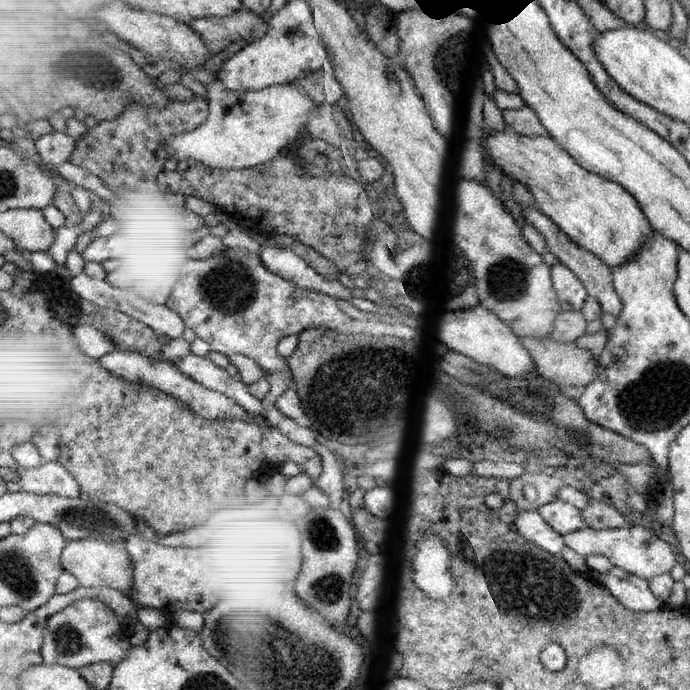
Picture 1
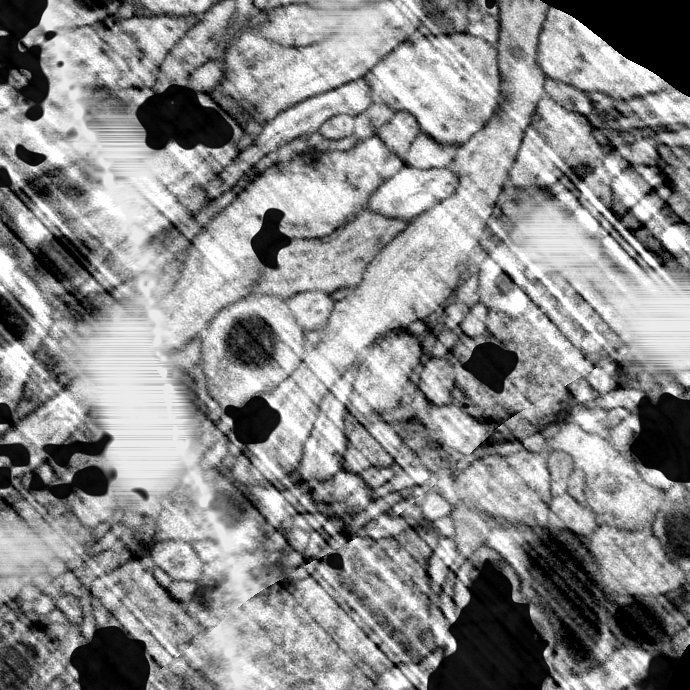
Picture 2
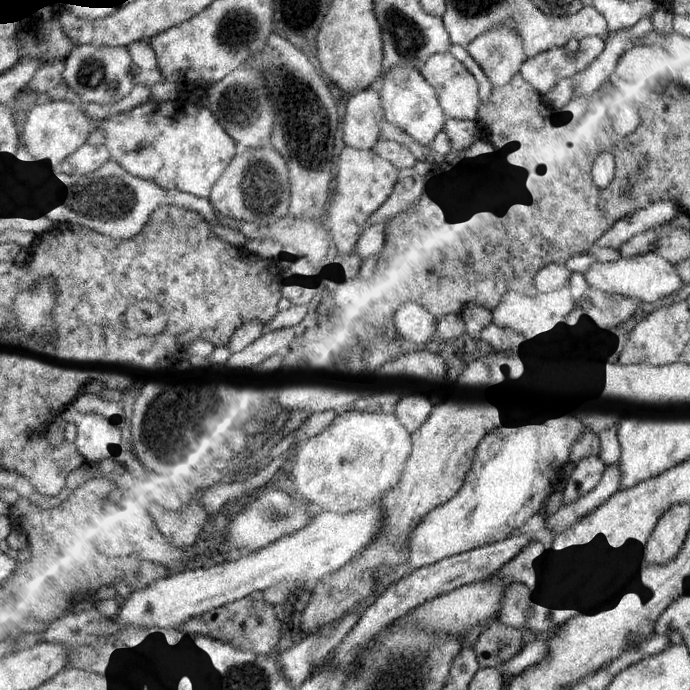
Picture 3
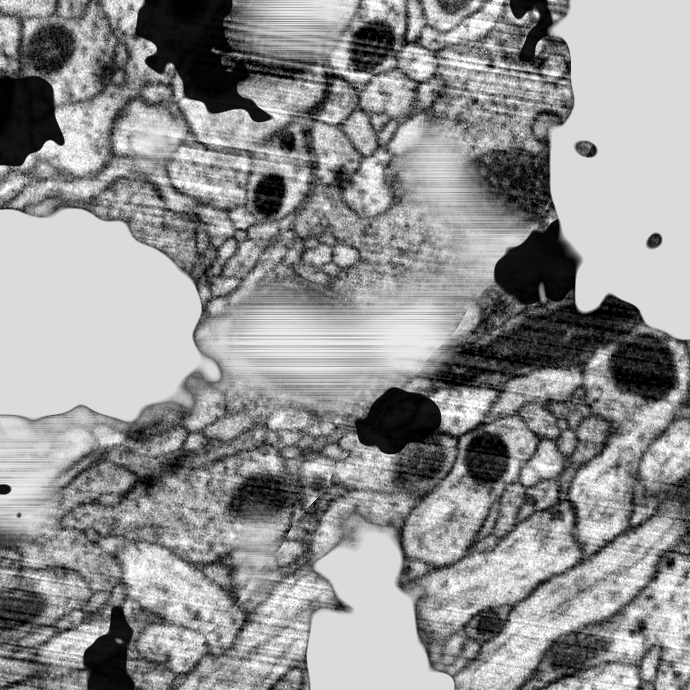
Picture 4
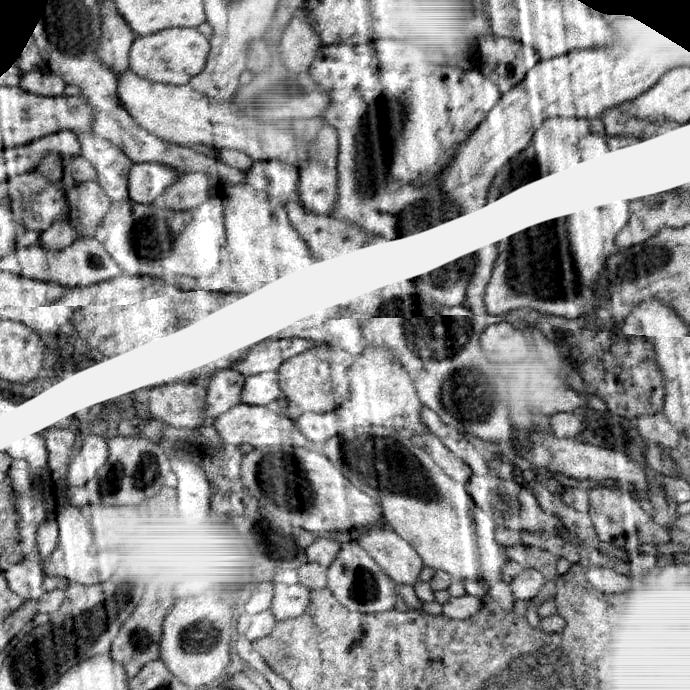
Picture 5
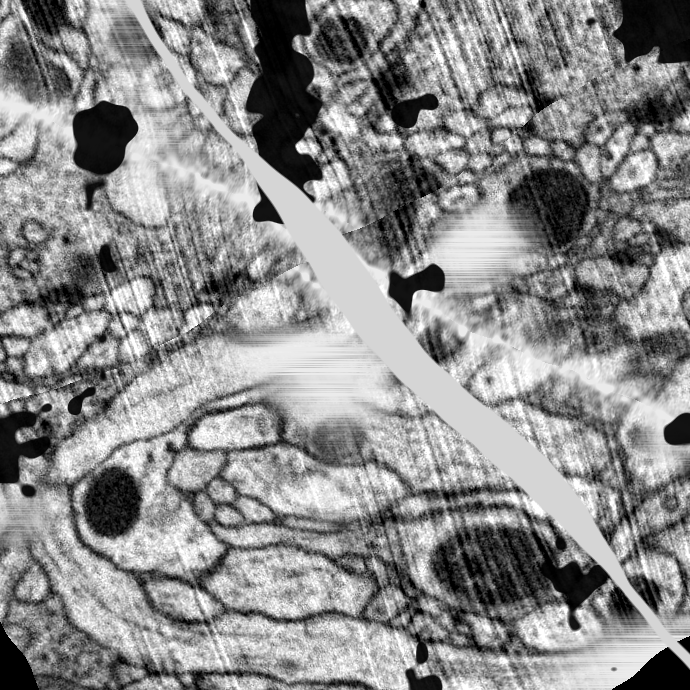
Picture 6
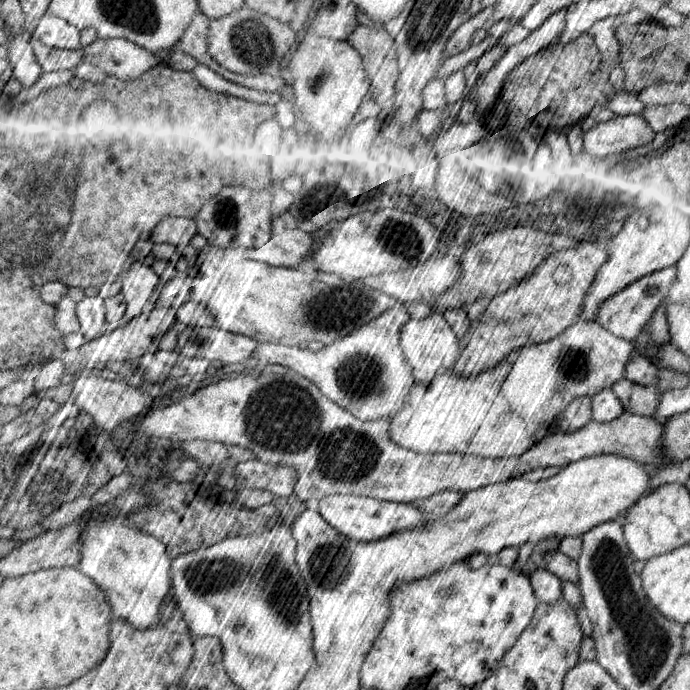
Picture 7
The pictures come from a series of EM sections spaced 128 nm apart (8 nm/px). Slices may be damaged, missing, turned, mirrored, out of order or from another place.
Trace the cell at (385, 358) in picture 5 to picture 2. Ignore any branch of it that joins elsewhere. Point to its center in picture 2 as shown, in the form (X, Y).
(249, 346)

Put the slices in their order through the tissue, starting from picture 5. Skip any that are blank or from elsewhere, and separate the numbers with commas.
5, 7, 2, 3, 6, 1, 4

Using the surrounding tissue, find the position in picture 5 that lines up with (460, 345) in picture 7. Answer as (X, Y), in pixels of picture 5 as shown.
(280, 355)

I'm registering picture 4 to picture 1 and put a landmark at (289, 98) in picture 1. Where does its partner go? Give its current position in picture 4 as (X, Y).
(181, 612)

